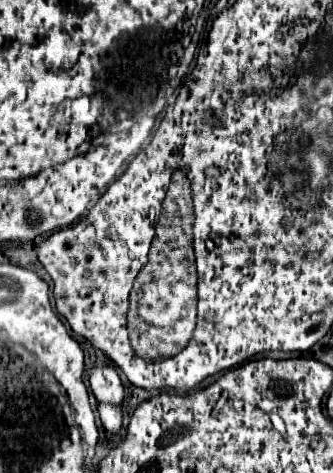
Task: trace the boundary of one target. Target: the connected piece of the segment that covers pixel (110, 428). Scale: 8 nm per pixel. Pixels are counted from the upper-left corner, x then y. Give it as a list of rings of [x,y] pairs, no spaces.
[[[100,405],[98,407],[98,415],[100,415],[100,421],[104,425],[104,429],[112,435],[118,435],[120,429],[122,429],[122,413],[118,407],[112,407],[112,405]]]

